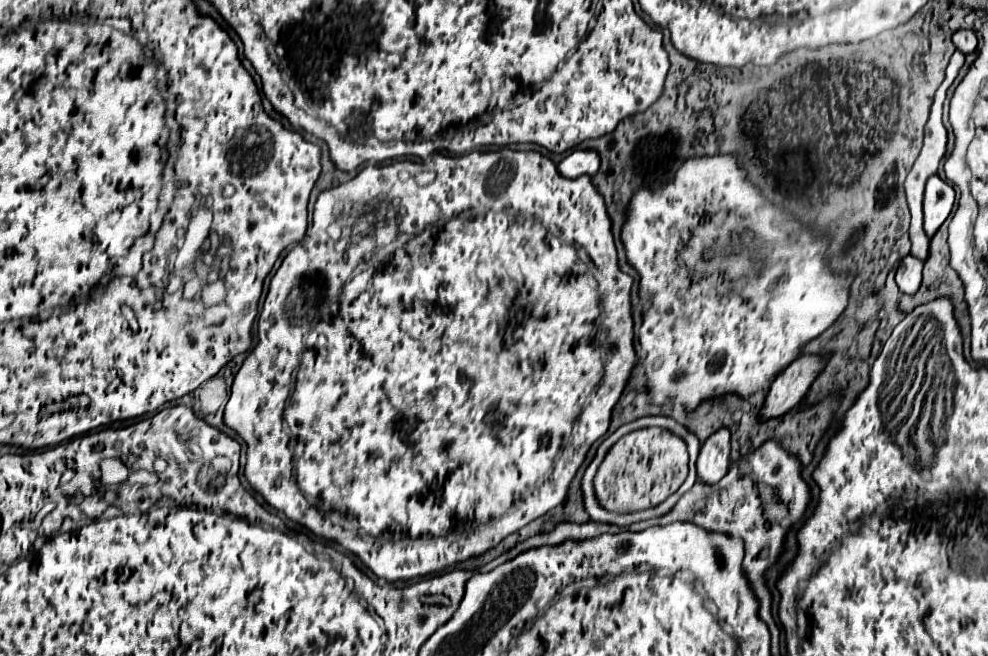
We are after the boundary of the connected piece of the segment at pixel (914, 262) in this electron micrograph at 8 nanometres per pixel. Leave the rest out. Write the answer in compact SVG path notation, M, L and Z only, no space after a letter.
M906 256L896 272L896 284L900 288L900 292L904 294L916 294L922 282L922 260L914 258L914 256Z

